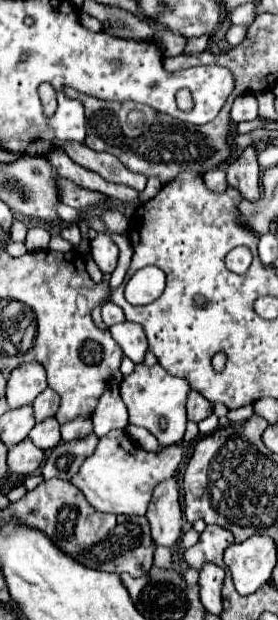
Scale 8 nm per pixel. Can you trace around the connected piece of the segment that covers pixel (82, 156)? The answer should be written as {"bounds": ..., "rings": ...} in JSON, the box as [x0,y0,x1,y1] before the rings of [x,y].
{"bounds":[63,144,147,192],"rings":[[[65,144],[63,148],[71,160],[75,160],[75,164],[97,172],[99,176],[103,176],[107,182],[115,182],[115,184],[125,184],[131,186],[133,190],[141,192],[145,188],[147,178],[135,172],[129,172],[113,154],[109,152],[95,152],[91,148],[87,148],[85,144]]]}

